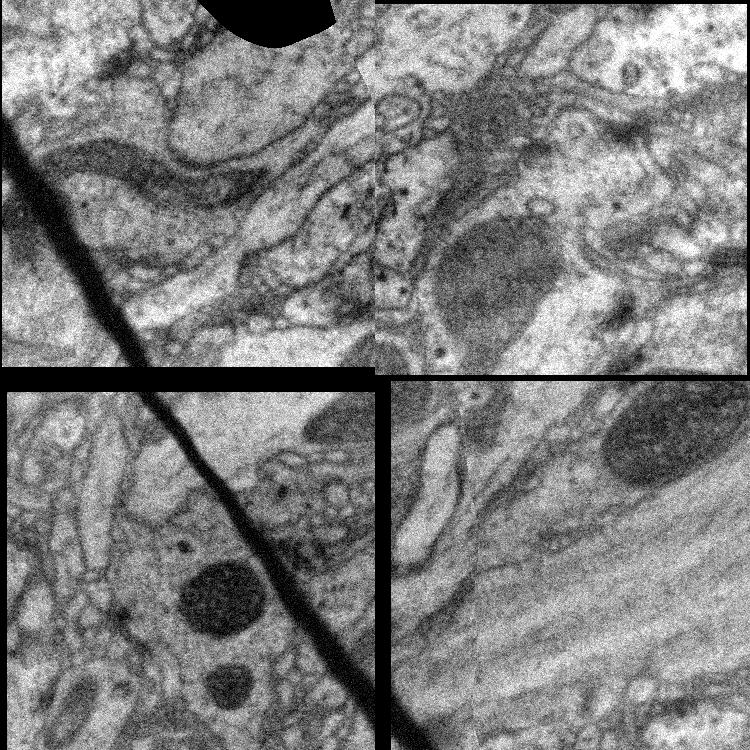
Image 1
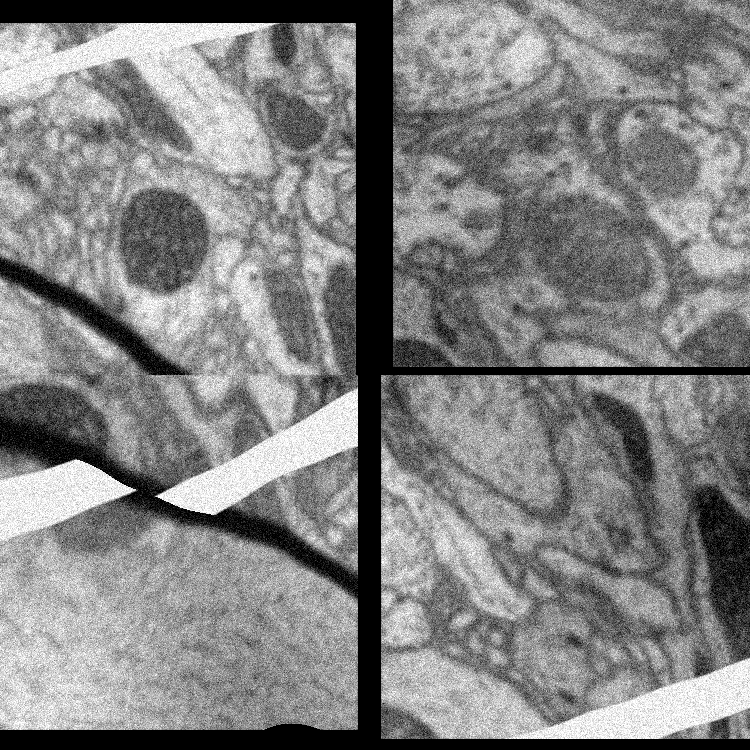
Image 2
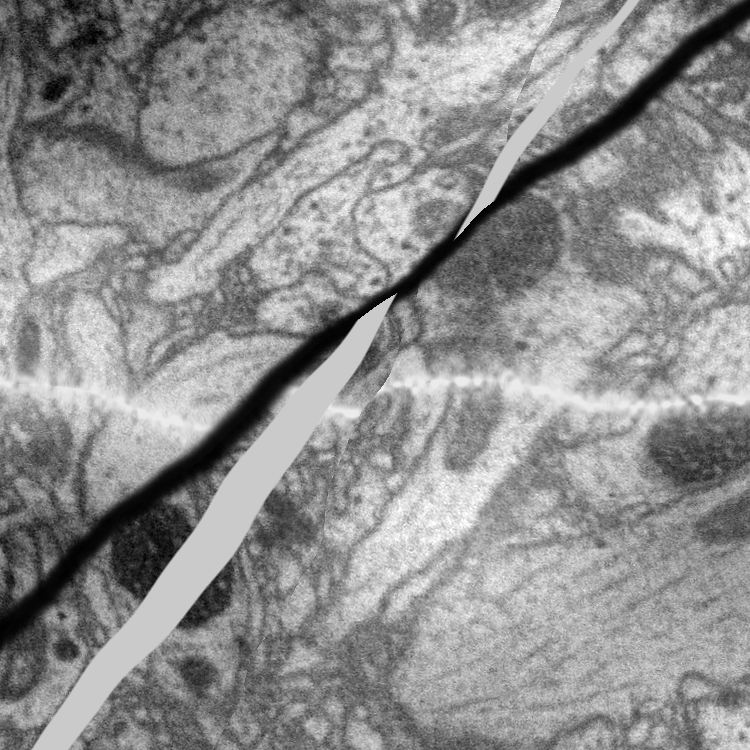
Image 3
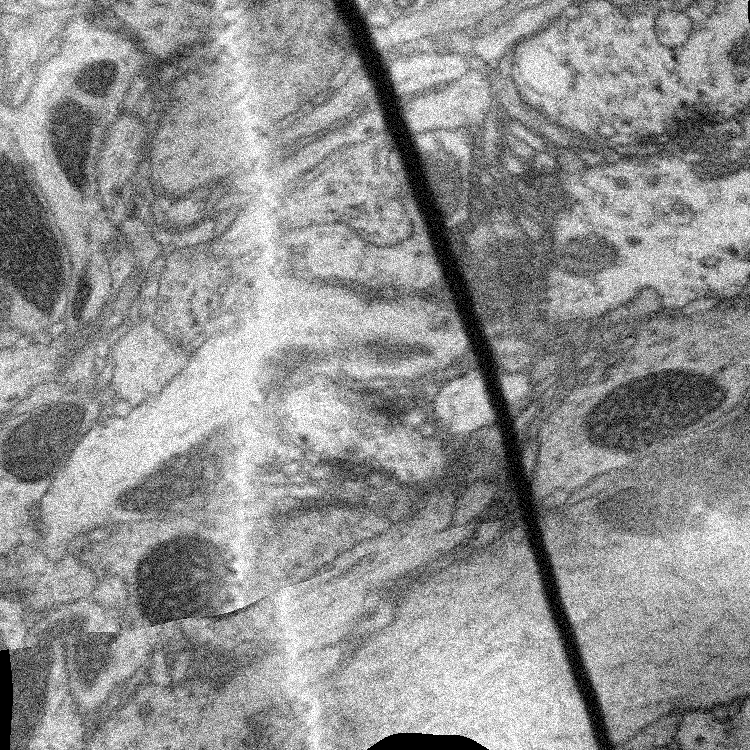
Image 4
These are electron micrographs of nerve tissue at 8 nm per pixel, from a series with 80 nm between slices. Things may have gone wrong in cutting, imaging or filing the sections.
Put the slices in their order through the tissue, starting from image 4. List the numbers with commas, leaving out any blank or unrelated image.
4, 2, 3, 1

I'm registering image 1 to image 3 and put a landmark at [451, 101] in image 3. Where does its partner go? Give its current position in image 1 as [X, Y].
[457, 52]

